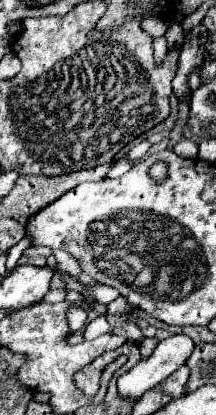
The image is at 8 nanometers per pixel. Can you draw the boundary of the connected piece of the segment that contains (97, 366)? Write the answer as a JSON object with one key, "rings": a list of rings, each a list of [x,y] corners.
{"rings":[[[104,352],[102,356],[98,356],[90,366],[84,366],[84,370],[78,370],[76,374],[76,386],[86,392],[88,398],[92,398],[98,392],[100,386],[100,374],[102,370],[118,356],[118,352]]]}

